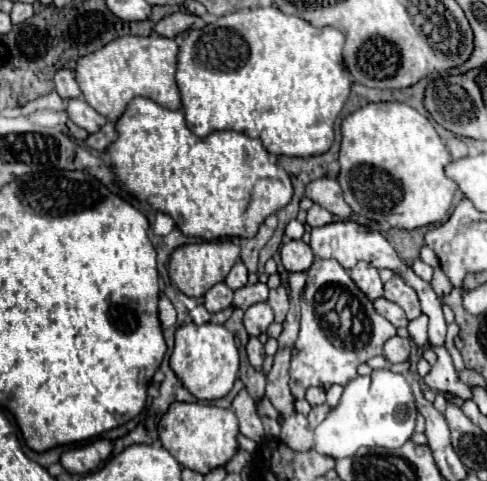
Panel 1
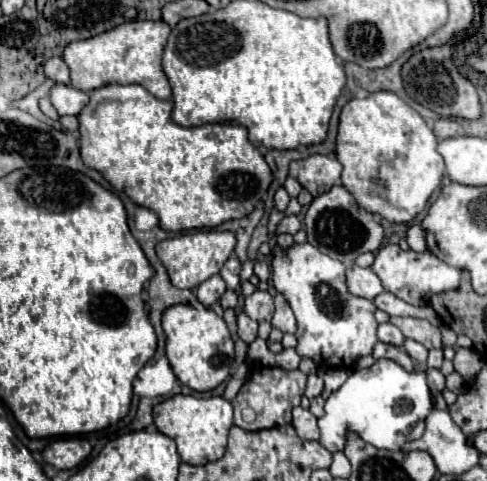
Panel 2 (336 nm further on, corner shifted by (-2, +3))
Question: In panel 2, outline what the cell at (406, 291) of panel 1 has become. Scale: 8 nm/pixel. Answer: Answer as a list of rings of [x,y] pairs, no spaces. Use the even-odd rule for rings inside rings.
[[[386,245],[376,253],[372,271],[380,277],[386,291],[394,293],[396,297],[404,299],[410,305],[428,305],[432,295],[456,289],[460,285],[458,269],[446,265],[444,261],[434,257],[430,251],[426,251],[426,253],[402,251],[398,245]]]

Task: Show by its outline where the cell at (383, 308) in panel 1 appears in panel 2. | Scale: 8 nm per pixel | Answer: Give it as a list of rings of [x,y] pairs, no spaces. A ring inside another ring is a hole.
[[[384,291],[380,293],[376,299],[374,299],[374,305],[382,311],[386,311],[388,315],[398,315],[398,317],[420,317],[420,319],[428,319],[432,325],[438,325],[440,319],[438,315],[434,313],[434,309],[430,305],[426,307],[414,307],[406,301],[402,301],[400,297]]]

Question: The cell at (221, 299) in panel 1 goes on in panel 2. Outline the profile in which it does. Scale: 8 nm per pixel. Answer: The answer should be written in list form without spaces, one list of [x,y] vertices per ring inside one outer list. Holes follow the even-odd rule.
[[[214,275],[214,277],[206,279],[202,285],[198,285],[196,297],[204,307],[212,307],[216,301],[220,301],[224,291],[226,291],[226,283],[222,281],[220,275]]]

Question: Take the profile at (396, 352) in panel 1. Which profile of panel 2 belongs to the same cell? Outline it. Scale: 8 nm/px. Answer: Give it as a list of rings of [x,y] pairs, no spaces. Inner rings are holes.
[[[382,323],[378,325],[378,339],[382,343],[388,343],[388,345],[402,345],[404,343],[404,335],[398,327],[394,327],[392,323]]]

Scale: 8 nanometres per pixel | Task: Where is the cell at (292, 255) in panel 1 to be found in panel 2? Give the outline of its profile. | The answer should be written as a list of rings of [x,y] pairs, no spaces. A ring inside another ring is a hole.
[[[290,215],[290,217],[284,217],[282,223],[278,225],[276,233],[290,233],[290,235],[296,235],[296,231],[301,229],[301,222],[298,221],[296,215]]]

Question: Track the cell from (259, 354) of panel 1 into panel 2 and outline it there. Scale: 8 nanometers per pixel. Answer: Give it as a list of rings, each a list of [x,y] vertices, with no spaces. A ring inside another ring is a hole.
[[[246,313],[238,315],[238,337],[248,345],[258,337],[258,323],[252,321]]]

